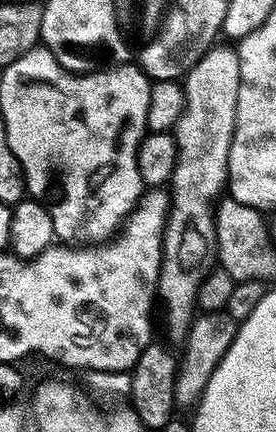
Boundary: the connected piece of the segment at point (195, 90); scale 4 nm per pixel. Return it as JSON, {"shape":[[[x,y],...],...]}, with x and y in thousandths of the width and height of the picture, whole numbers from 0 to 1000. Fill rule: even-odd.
{"shape":[[[772,106],[678,164],[659,188],[670,241],[663,262],[634,285],[634,391],[612,419],[620,484],[591,535],[591,604],[576,627],[572,692],[605,711],[605,759],[649,792],[674,789],[692,745],[714,729],[721,664],[783,618],[779,486],[786,465],[822,433],[822,377],[830,338],[844,329],[844,301],[859,273],[859,208],[866,206],[866,125],[848,109]]]}

